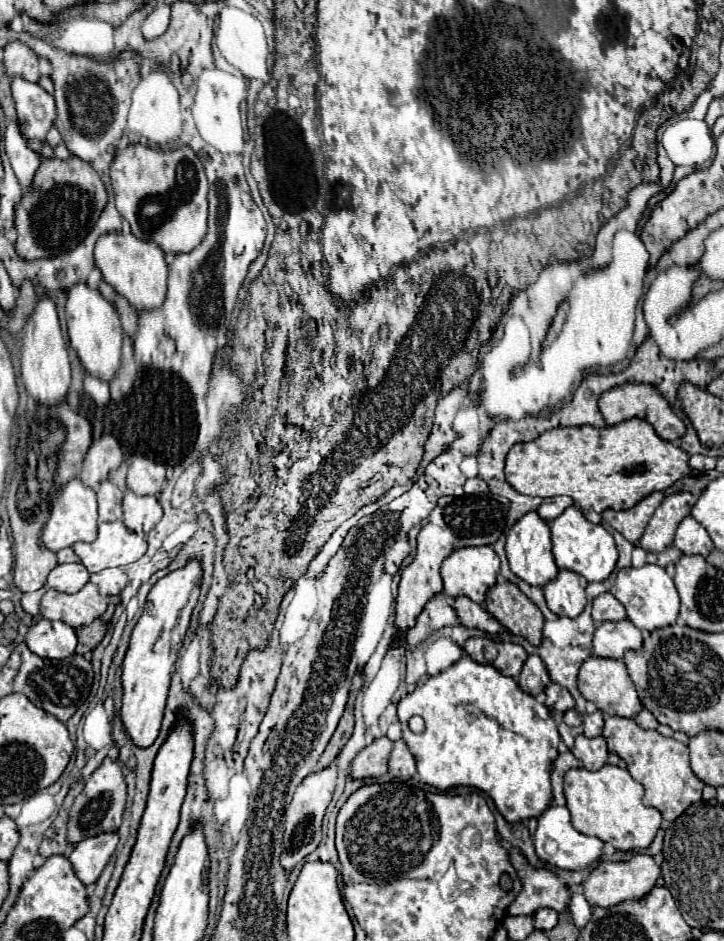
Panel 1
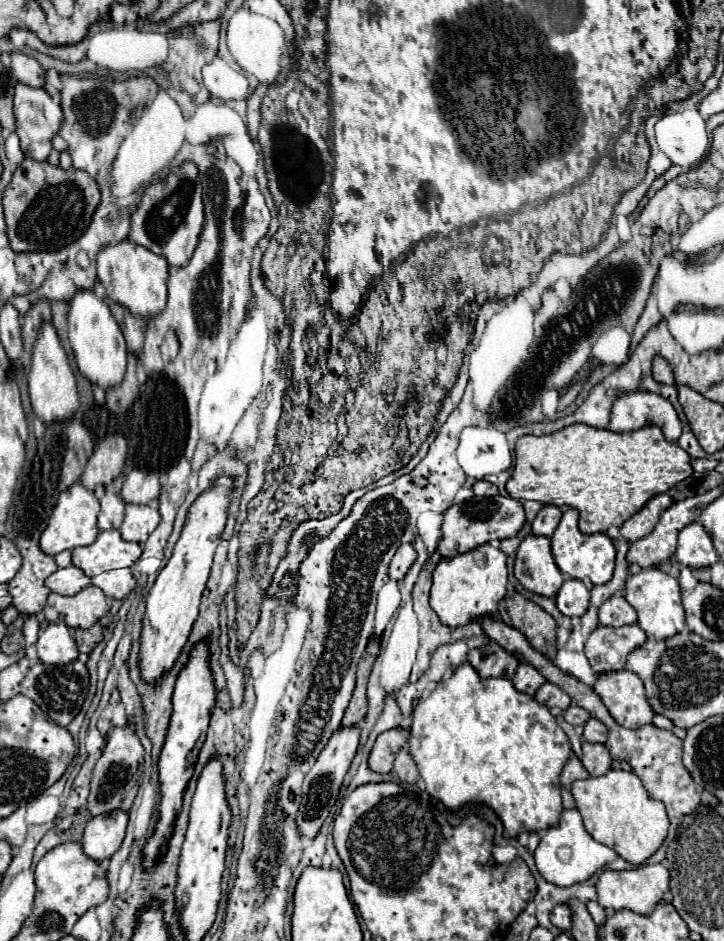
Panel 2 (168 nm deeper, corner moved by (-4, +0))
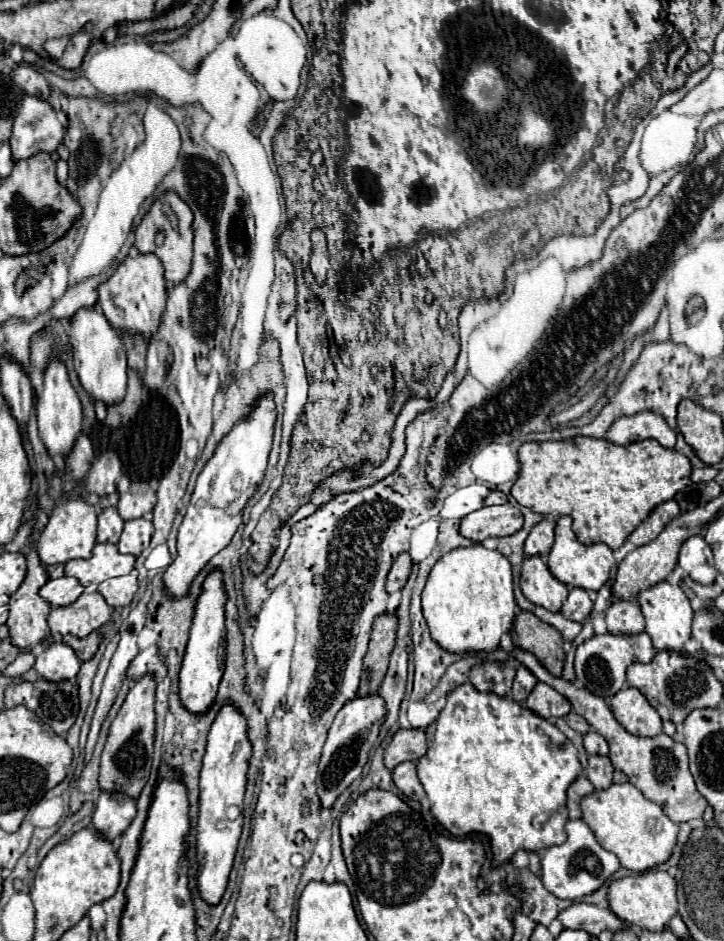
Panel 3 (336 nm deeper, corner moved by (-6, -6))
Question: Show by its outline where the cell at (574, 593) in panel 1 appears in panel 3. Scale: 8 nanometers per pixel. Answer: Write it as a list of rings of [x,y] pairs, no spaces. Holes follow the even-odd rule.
[[[574,588],[566,602],[562,604],[562,616],[566,616],[568,620],[574,620],[574,622],[584,622],[588,618],[592,610],[592,600],[588,596],[588,592],[584,588]]]

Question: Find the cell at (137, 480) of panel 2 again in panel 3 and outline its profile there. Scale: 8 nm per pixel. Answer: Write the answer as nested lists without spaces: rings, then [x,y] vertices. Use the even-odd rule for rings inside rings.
[[[140,480],[132,482],[128,492],[120,494],[118,512],[124,520],[132,520],[148,514],[154,508],[154,504],[156,504],[156,492],[150,488],[148,482]]]

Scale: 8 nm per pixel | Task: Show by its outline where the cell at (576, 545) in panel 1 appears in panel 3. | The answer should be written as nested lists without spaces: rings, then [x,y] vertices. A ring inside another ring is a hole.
[[[562,516],[556,522],[556,540],[552,544],[552,550],[548,554],[548,568],[550,572],[564,582],[570,590],[572,588],[584,588],[584,590],[600,590],[608,578],[610,578],[610,570],[616,566],[616,560],[612,556],[612,550],[606,544],[582,544],[578,542],[578,538],[572,532],[572,520],[570,516]]]

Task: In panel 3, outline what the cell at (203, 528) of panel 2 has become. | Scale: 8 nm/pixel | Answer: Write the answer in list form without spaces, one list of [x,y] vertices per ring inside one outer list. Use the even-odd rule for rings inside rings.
[[[264,396],[254,404],[254,412],[238,422],[220,442],[214,456],[198,476],[192,500],[178,530],[178,556],[164,572],[164,588],[170,596],[186,596],[190,584],[214,554],[224,550],[242,522],[242,510],[260,486],[272,448],[272,428],[276,412],[272,396]]]

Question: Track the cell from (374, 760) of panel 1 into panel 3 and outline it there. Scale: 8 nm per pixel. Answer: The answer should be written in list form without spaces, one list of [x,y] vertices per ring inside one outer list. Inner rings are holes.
[[[398,730],[384,750],[386,768],[394,770],[400,762],[416,762],[426,754],[426,736],[422,730]]]

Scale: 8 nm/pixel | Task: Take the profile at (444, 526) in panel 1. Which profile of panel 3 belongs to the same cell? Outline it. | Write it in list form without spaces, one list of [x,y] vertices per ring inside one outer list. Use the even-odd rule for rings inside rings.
[[[512,504],[502,506],[482,506],[476,512],[470,512],[460,522],[460,534],[476,544],[482,544],[486,538],[504,538],[518,532],[524,524],[522,512]]]

